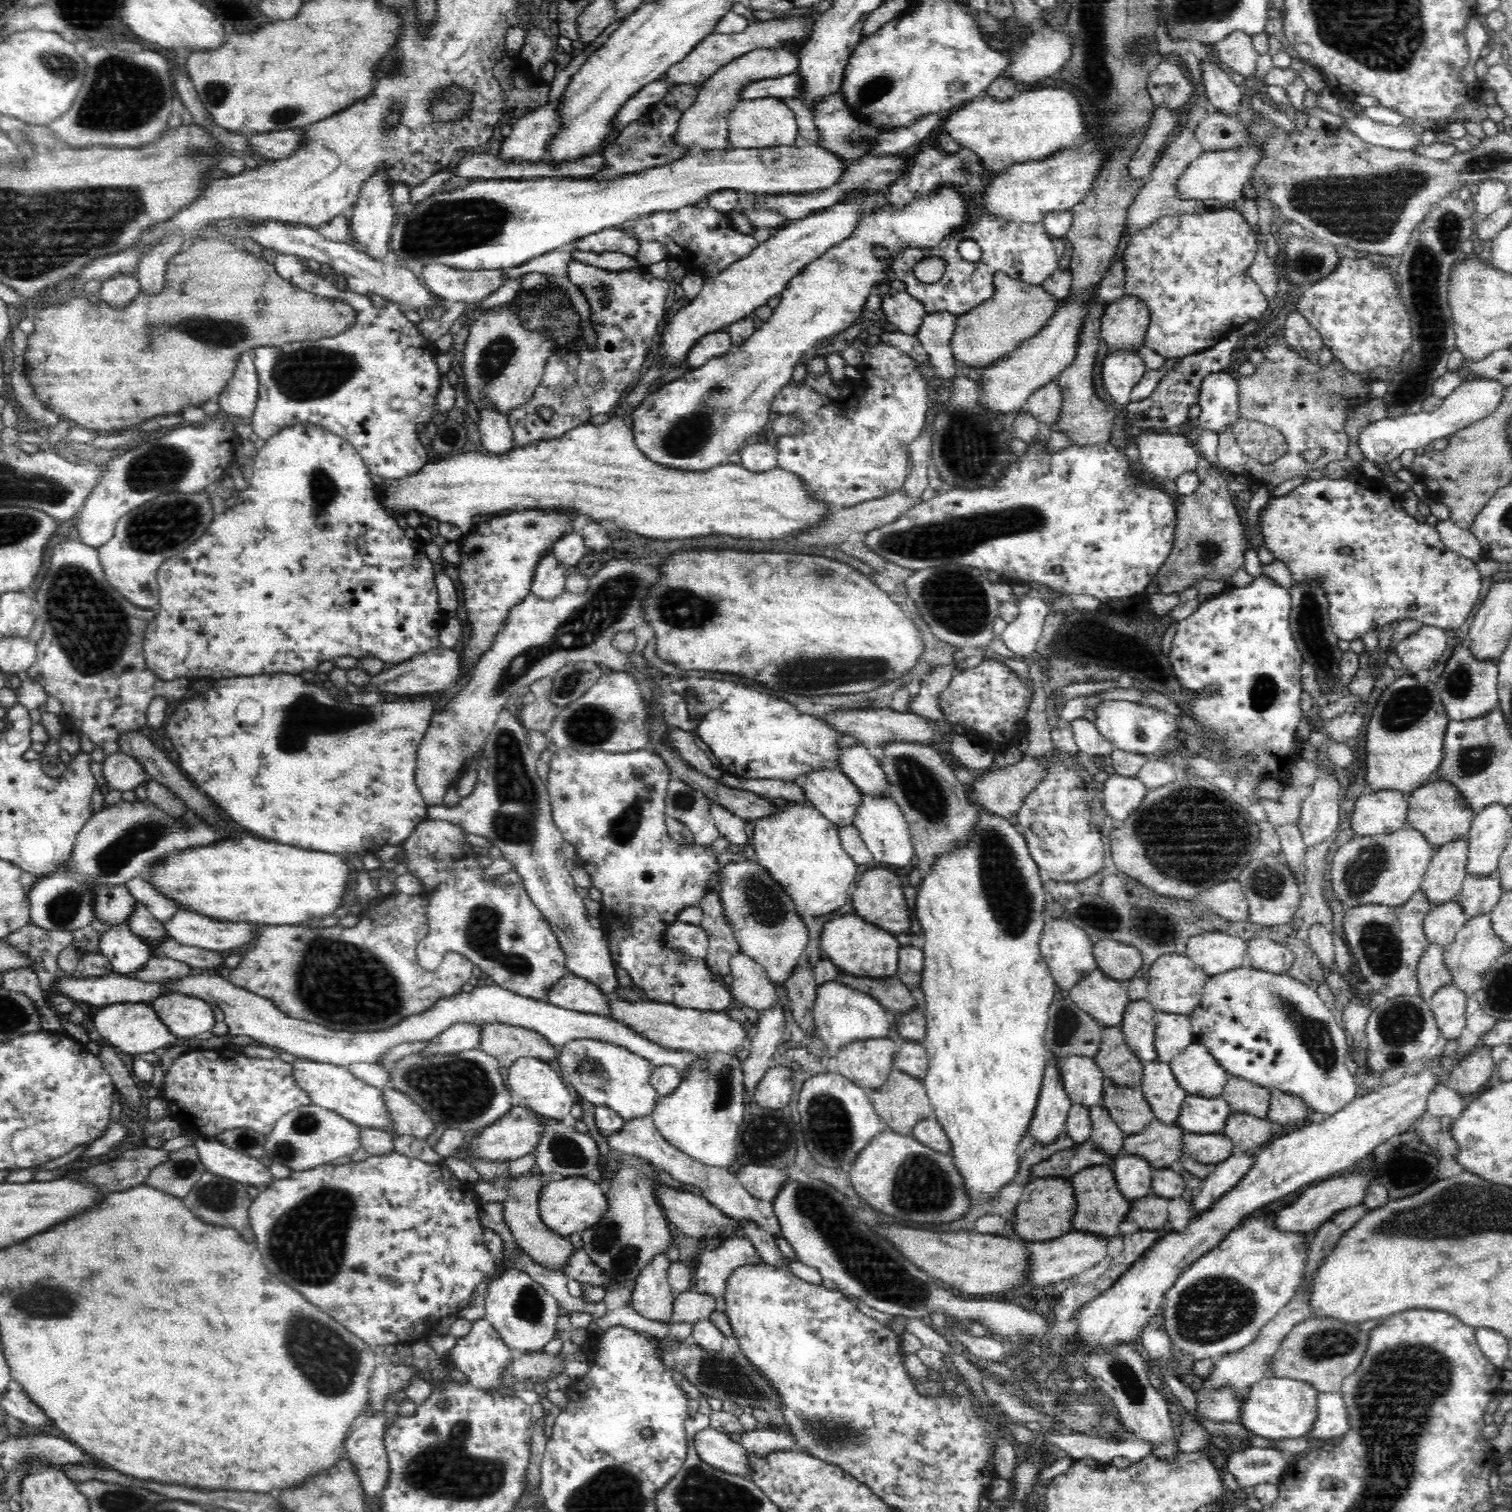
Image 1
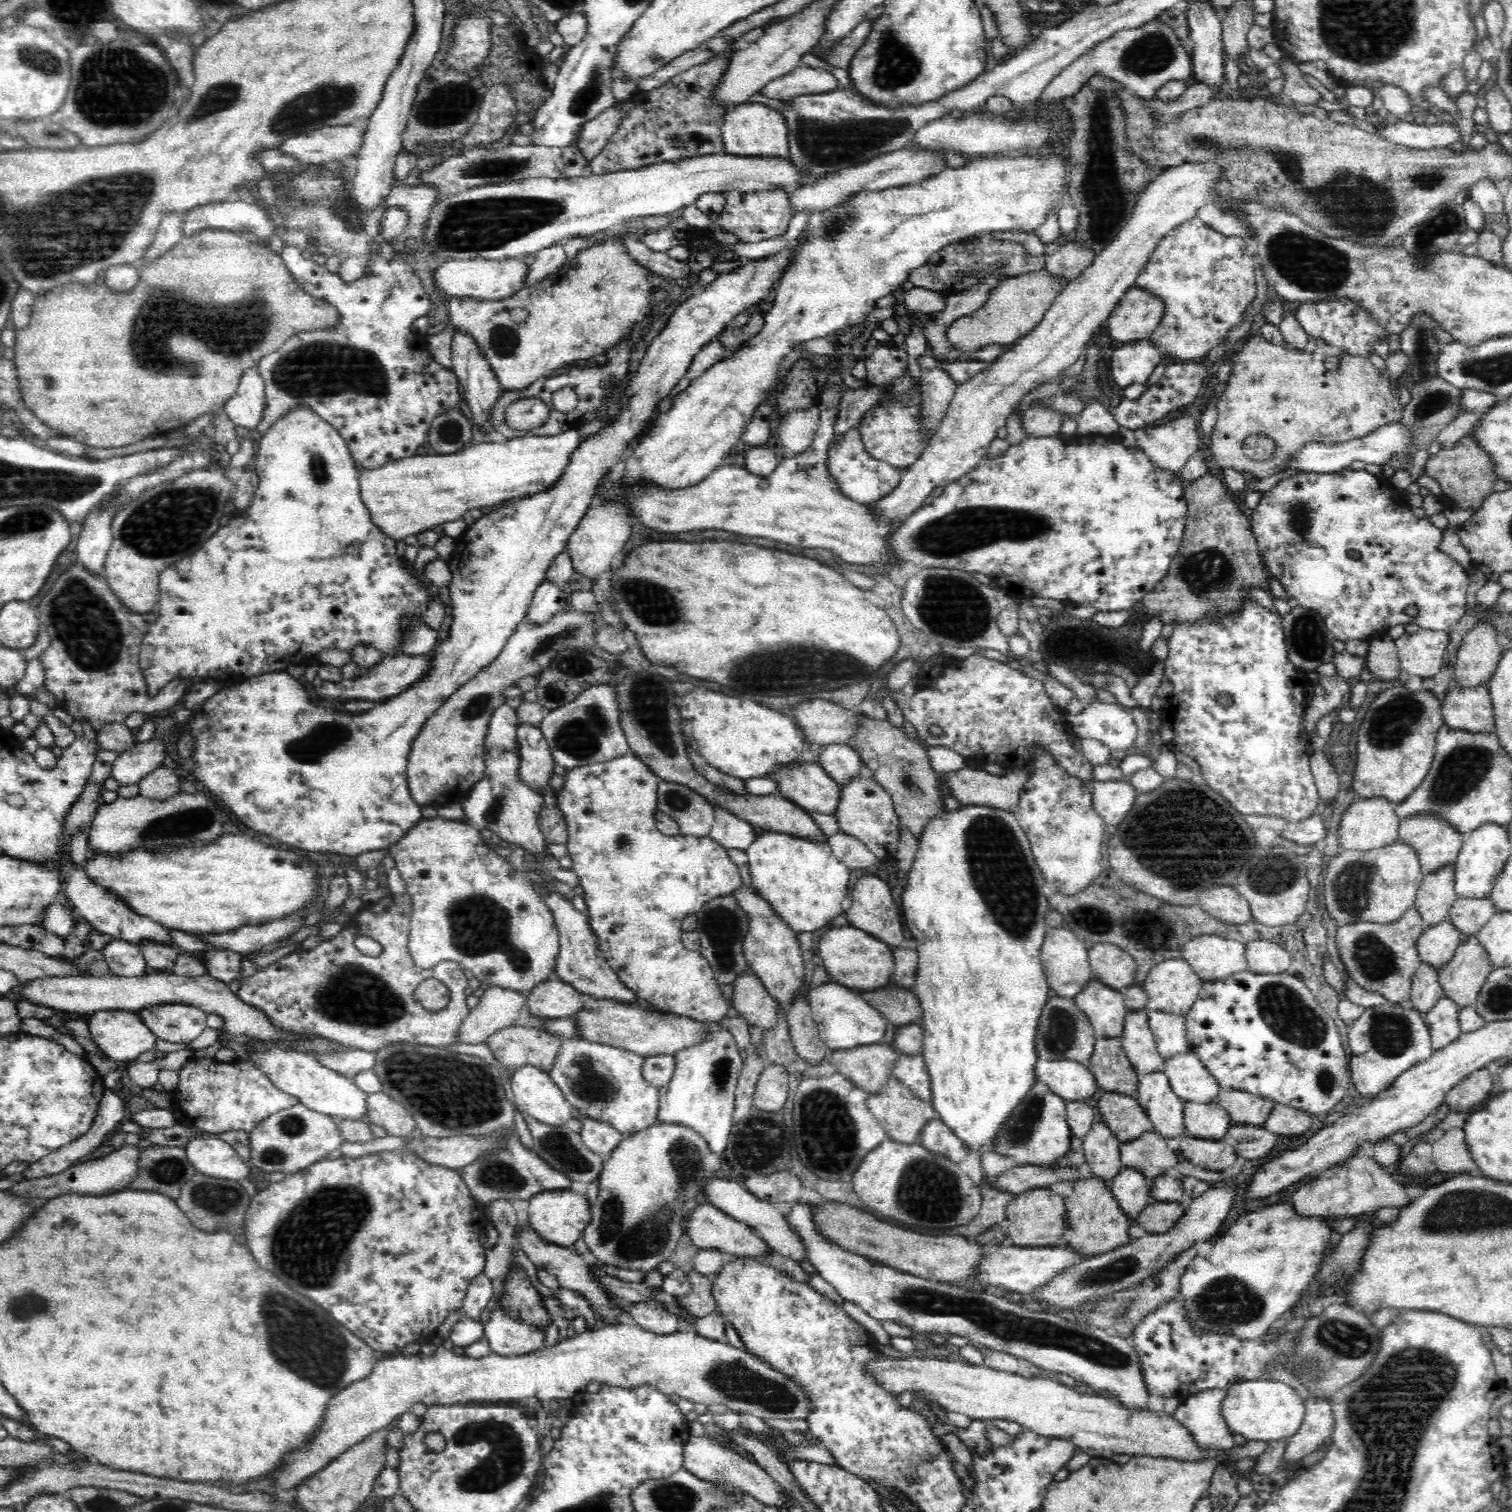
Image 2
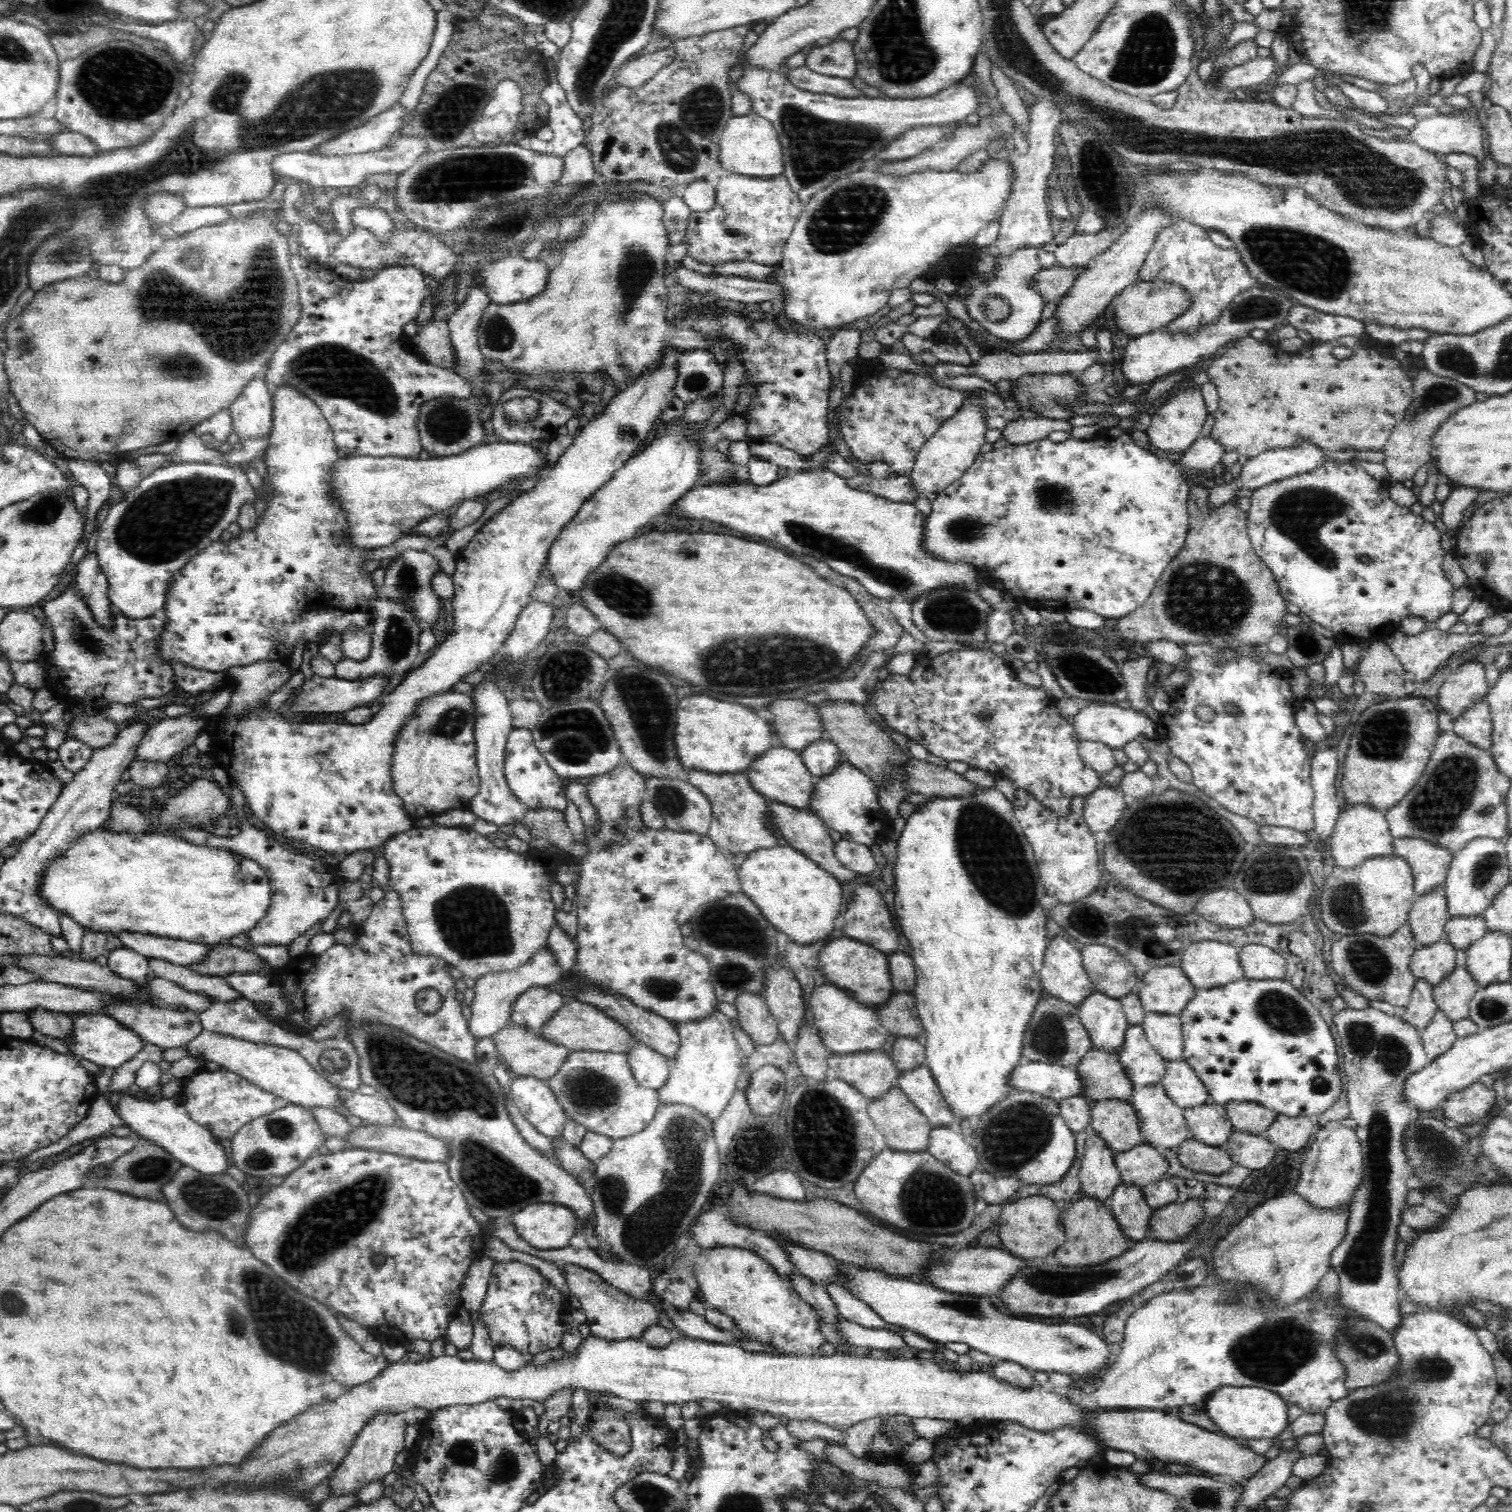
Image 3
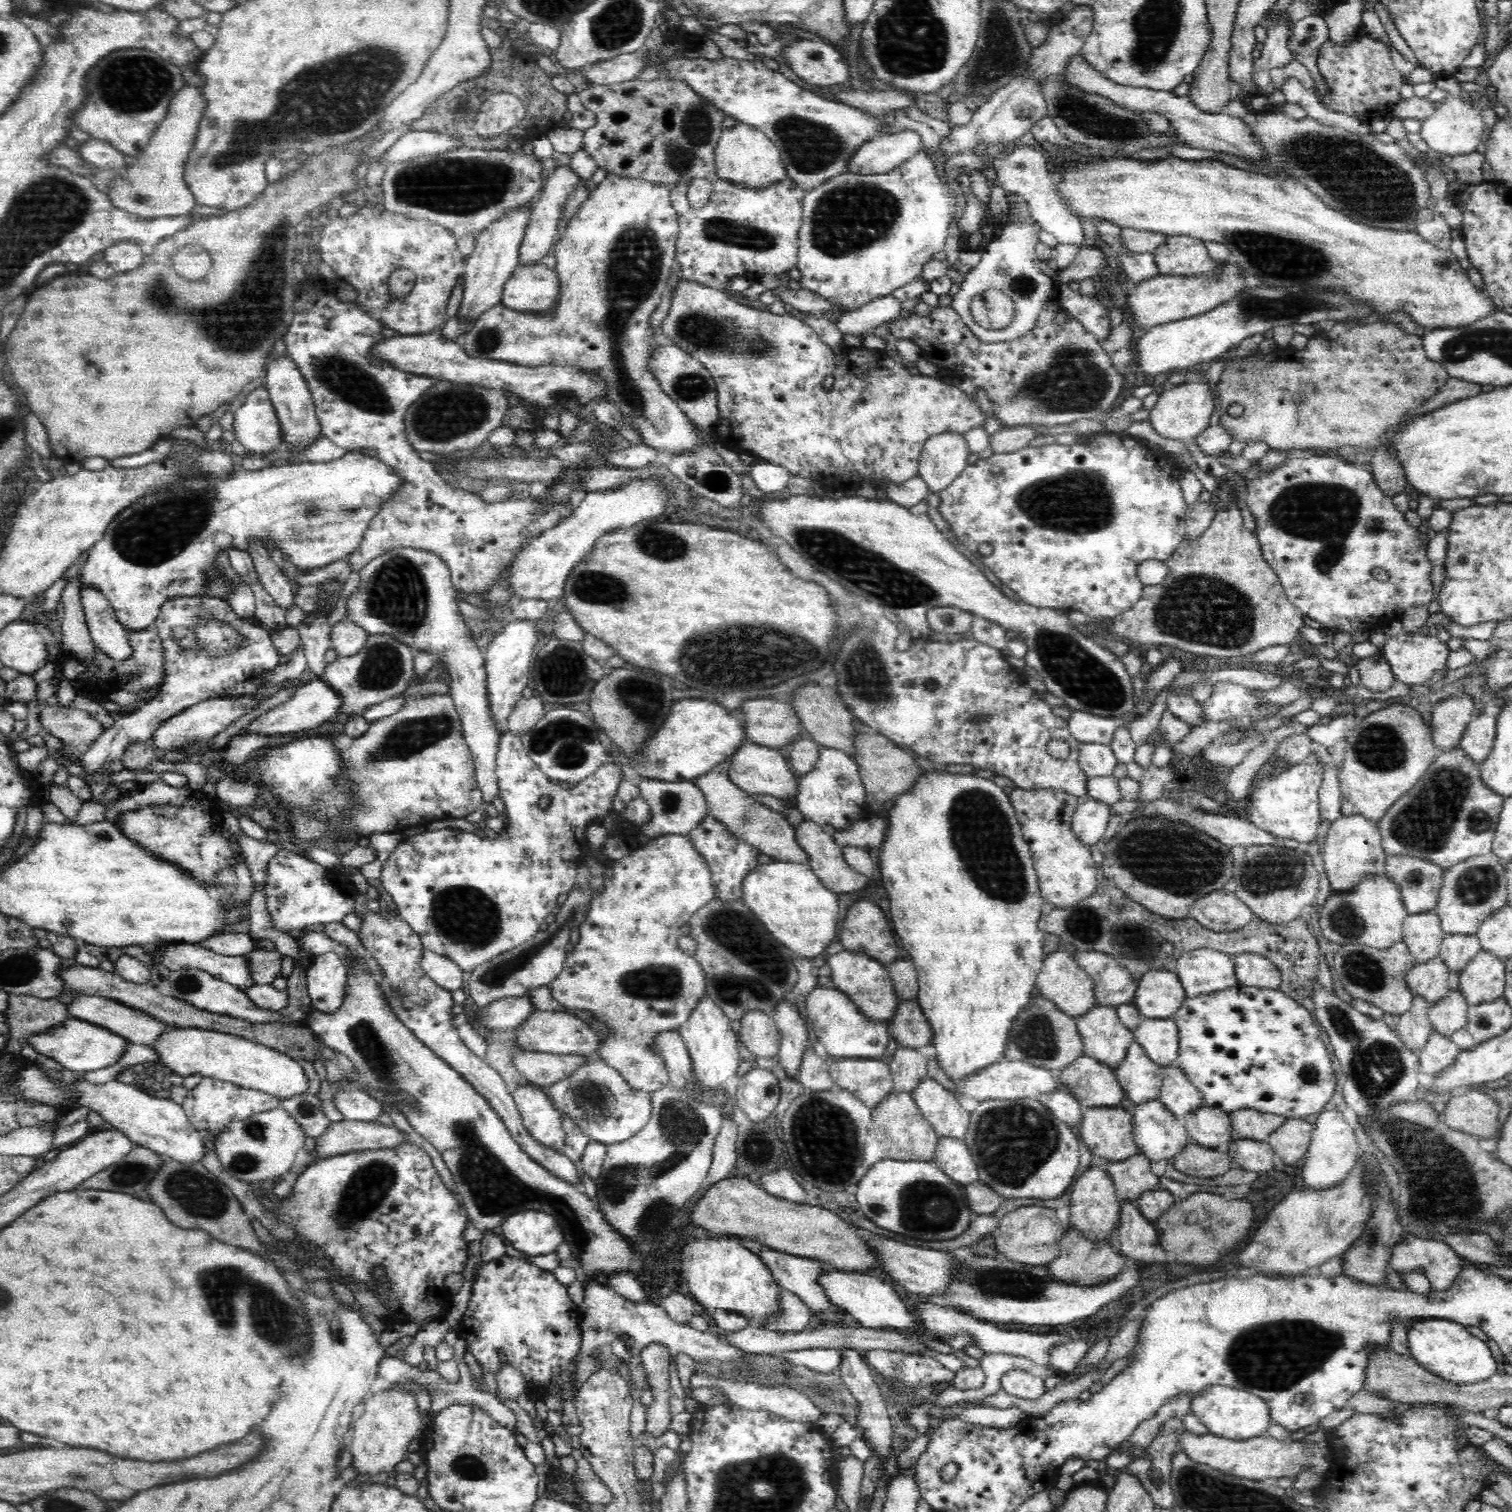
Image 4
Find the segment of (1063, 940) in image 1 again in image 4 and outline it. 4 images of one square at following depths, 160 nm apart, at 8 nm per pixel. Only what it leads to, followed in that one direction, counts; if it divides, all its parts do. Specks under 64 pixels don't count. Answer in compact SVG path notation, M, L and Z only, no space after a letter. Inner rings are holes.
M1060 949L1045 955L1043 966L1038 973L1036 982L1036 994L1054 1003L1058 1010L1074 1017L1081 1018L1088 1011L1097 1006L1097 998L1094 992L1093 980L1078 966L1070 953Z

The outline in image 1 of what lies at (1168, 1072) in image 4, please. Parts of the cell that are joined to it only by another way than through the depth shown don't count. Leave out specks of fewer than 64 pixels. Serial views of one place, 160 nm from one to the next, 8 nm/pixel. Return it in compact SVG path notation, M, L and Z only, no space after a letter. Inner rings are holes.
M1192 1043L1170 1062L1180 1088L1189 1095L1212 1098L1223 1094L1230 1077L1200 1043Z

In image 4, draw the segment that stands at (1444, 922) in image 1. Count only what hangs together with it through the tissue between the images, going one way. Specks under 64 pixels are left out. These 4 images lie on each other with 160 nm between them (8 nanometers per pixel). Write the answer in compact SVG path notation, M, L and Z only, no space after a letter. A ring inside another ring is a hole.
M1438 954L1429 962L1416 962L1405 976L1406 986L1410 987L1414 996L1422 996L1431 1005L1443 999L1450 991L1448 976L1450 976L1448 965Z

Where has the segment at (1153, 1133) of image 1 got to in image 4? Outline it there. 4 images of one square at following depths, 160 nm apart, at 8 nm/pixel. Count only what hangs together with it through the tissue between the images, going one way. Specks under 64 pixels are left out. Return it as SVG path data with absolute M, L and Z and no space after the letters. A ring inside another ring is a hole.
M1142 1154L1106 1163L1104 1169L1114 1181L1118 1200L1135 1201L1142 1193L1158 1189L1160 1179L1152 1172L1150 1164L1150 1159Z

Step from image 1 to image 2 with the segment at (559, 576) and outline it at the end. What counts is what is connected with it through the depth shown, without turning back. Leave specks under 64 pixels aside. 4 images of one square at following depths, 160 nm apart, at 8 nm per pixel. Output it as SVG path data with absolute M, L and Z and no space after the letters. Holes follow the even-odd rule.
M544 579L534 592L533 600L526 618L531 624L546 624L554 618L554 614L562 612L570 605L567 594L558 585Z

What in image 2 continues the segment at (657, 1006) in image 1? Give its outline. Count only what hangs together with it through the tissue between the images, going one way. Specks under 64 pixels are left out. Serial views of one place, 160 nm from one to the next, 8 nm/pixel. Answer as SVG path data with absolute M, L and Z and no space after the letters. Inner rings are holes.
M583 995L582 999L584 999L582 1008L572 1018L575 1026L578 1027L580 1039L592 1043L623 1048L646 1057L654 1054L674 1055L684 1048L698 1044L705 1036L702 1021L660 1010L650 1011L639 1005L630 1006L630 1003L615 1002L612 999L596 999L588 995Z

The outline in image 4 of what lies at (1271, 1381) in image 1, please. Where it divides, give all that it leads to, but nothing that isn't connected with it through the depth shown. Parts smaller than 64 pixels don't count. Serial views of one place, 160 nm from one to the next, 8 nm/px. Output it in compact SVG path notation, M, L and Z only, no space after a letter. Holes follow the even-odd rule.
M1210 1386L1192 1397L1191 1411L1208 1428L1208 1432L1227 1439L1250 1439L1267 1433L1271 1426L1270 1409L1258 1395L1229 1386Z

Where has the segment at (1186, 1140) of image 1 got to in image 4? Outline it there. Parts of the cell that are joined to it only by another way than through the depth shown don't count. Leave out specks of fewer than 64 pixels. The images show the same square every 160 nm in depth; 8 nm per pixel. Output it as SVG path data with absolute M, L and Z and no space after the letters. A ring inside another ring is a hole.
M1190 1142L1184 1150L1173 1156L1174 1167L1188 1176L1216 1177L1228 1172L1230 1155L1225 1148L1213 1149Z

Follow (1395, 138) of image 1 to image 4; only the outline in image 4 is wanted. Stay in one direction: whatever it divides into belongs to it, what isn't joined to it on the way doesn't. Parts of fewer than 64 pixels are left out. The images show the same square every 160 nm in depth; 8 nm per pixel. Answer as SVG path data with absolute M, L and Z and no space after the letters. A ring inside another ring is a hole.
M1451 95L1442 100L1440 108L1436 109L1434 114L1422 121L1420 128L1420 137L1426 141L1430 149L1430 153L1435 156L1446 154L1449 156L1466 155L1477 152L1477 148L1481 146L1482 134L1484 134L1484 118L1473 103L1468 104L1462 97Z

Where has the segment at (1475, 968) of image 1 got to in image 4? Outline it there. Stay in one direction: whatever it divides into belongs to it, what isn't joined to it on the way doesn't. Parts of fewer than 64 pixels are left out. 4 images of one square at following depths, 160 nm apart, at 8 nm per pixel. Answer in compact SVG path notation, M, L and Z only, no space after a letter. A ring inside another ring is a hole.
M1450 990L1443 999L1429 1005L1428 1019L1433 1031L1450 1038L1453 1032L1466 1027L1468 1003L1460 990Z

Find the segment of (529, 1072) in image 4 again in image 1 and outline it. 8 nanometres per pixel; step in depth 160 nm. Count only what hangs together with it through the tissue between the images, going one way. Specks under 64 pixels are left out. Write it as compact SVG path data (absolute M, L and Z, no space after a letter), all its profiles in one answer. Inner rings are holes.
M484 1023L480 1031L480 1048L496 1057L508 1068L520 1057L536 1057L550 1062L556 1056L554 1045L539 1032L502 1023Z

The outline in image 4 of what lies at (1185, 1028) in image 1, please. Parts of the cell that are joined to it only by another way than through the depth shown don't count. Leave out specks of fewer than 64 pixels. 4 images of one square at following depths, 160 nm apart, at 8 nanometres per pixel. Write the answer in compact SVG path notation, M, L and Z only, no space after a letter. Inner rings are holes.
M1144 1018L1133 1033L1134 1041L1142 1045L1146 1055L1159 1067L1168 1067L1178 1058L1179 1038L1176 1023L1172 1018Z

